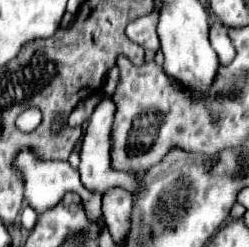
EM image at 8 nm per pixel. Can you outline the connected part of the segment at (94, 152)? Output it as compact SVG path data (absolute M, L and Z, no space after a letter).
M103 95L101 101L97 103L91 119L89 119L89 127L87 127L87 135L83 137L83 147L81 147L81 163L79 163L79 173L81 173L81 183L89 189L89 191L99 191L103 193L109 187L123 187L123 189L133 189L135 187L135 177L129 177L129 173L117 173L117 169L111 167L111 145L109 145L109 135L111 135L111 127L113 127L113 111L117 107L113 105L113 99L109 95Z

